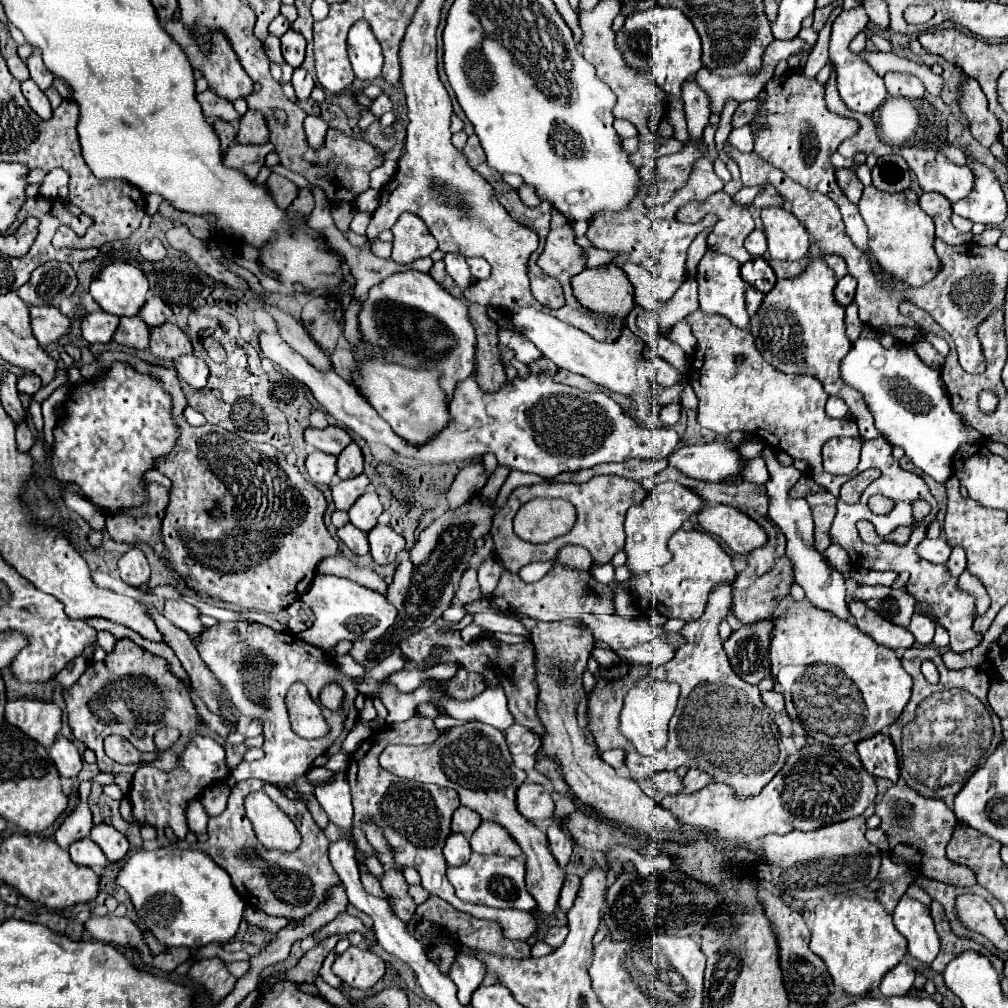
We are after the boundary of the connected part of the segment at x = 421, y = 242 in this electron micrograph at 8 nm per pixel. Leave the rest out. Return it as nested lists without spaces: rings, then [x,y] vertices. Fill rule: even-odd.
[[[403,214],[391,228],[393,232],[393,260],[397,264],[411,264],[417,258],[431,256],[437,250],[437,240],[431,236],[427,224],[415,214]]]

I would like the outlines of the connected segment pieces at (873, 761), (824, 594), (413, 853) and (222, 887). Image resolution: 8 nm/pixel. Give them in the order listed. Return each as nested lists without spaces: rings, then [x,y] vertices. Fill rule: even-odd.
[[[875,734],[871,740],[861,740],[857,744],[857,752],[861,756],[865,770],[871,776],[881,776],[881,778],[889,778],[891,782],[897,782],[899,764],[897,764],[895,748],[887,734]]]
[[[765,448],[763,450],[763,458],[767,462],[767,470],[771,474],[771,480],[767,482],[767,494],[771,496],[769,502],[769,518],[783,530],[785,538],[787,538],[787,548],[785,554],[793,564],[793,580],[795,584],[799,584],[805,590],[805,598],[817,606],[823,608],[827,612],[833,612],[837,618],[847,618],[849,610],[847,610],[847,588],[845,588],[845,578],[843,574],[833,568],[821,552],[815,550],[815,536],[813,536],[813,518],[811,518],[811,508],[807,504],[807,500],[791,500],[787,496],[789,488],[799,480],[801,472],[793,466],[781,466],[773,454],[773,448]]]
[[[413,716],[407,722],[383,726],[379,732],[375,732],[371,738],[367,738],[355,754],[351,754],[347,780],[349,780],[349,786],[351,786],[353,810],[355,810],[355,816],[353,816],[355,846],[361,852],[361,856],[375,856],[377,854],[373,850],[373,846],[367,842],[365,832],[361,828],[363,820],[371,820],[375,826],[379,826],[383,830],[383,836],[393,850],[395,862],[399,862],[401,866],[415,866],[419,870],[421,884],[423,884],[425,890],[447,900],[451,906],[455,906],[461,912],[469,912],[475,918],[487,918],[487,920],[499,922],[505,938],[509,936],[509,940],[527,942],[539,930],[539,924],[537,924],[537,920],[533,918],[531,912],[513,910],[513,908],[511,910],[497,910],[497,908],[491,908],[491,906],[467,904],[467,902],[463,902],[455,896],[455,890],[451,888],[451,882],[445,876],[447,862],[445,862],[445,856],[443,856],[443,844],[445,844],[447,836],[451,834],[453,810],[459,808],[457,792],[449,790],[449,788],[433,786],[433,784],[403,780],[395,774],[385,772],[377,764],[377,756],[383,752],[383,748],[387,744],[423,746],[423,744],[429,744],[429,742],[435,742],[435,740],[437,740],[437,730],[433,726],[433,720]],[[429,826],[431,826],[431,830],[429,830]]]
[[[173,846],[157,848],[151,852],[137,850],[121,868],[117,884],[127,890],[139,918],[145,922],[145,926],[149,926],[151,934],[169,948],[185,946],[195,950],[209,942],[225,944],[235,936],[243,918],[245,902],[235,892],[231,878],[227,876],[227,872],[223,872],[223,868],[219,868],[211,858],[207,858],[207,854],[199,850],[179,850]]]

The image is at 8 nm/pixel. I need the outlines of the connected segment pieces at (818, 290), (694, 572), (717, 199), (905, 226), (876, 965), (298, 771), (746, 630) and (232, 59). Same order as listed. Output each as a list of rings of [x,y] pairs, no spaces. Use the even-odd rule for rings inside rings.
[[[809,258],[811,264],[807,266],[805,274],[789,280],[777,280],[775,288],[765,294],[763,308],[759,308],[759,312],[751,318],[751,334],[755,336],[757,348],[761,348],[765,360],[771,366],[789,374],[815,376],[829,396],[839,396],[845,400],[863,438],[879,438],[863,398],[859,398],[853,388],[847,388],[839,376],[839,360],[847,354],[847,348],[851,348],[851,340],[845,336],[845,310],[839,308],[833,298],[837,280],[821,258]]]
[[[701,530],[675,532],[669,538],[669,552],[673,554],[673,558],[665,566],[627,580],[631,594],[643,608],[647,604],[665,618],[683,618],[687,622],[697,620],[707,608],[711,588],[719,584],[731,584],[735,580],[737,572],[733,568],[731,556],[717,544],[717,540]]]
[[[715,192],[715,196],[709,196],[705,202],[699,202],[699,204],[693,202],[693,204],[689,204],[689,206],[683,206],[683,208],[679,210],[679,220],[683,220],[683,222],[697,222],[697,220],[703,218],[705,214],[715,214],[715,216],[717,216],[717,224],[715,224],[713,232],[711,232],[709,238],[707,238],[709,248],[711,248],[713,252],[727,254],[727,256],[735,258],[737,262],[741,262],[741,264],[747,262],[747,260],[751,258],[751,254],[745,250],[743,242],[745,242],[747,234],[751,234],[753,228],[755,228],[753,218],[751,218],[747,206],[735,204],[735,202],[731,200],[731,196],[727,196],[725,192]]]
[[[865,188],[859,200],[859,212],[869,228],[869,248],[879,262],[879,266],[891,274],[893,278],[901,280],[909,288],[921,288],[931,278],[935,278],[939,270],[939,258],[933,250],[935,230],[931,218],[919,208],[917,202],[905,198],[905,194],[891,194],[877,188]],[[925,254],[925,264],[923,264]]]
[[[849,896],[841,904],[839,898],[817,904],[809,948],[825,962],[833,984],[843,988],[847,996],[865,996],[879,984],[883,996],[903,996],[915,980],[913,966],[907,960],[901,962],[907,954],[907,940],[897,932],[891,914],[877,900]]]
[[[219,622],[217,626],[205,628],[199,638],[193,640],[195,648],[199,650],[207,668],[215,674],[219,684],[227,690],[235,710],[249,718],[259,718],[263,722],[263,752],[265,756],[257,762],[241,762],[233,770],[233,778],[259,778],[269,784],[283,784],[289,786],[299,776],[307,774],[315,766],[323,766],[331,754],[331,746],[337,744],[347,736],[345,720],[359,718],[359,710],[355,708],[357,698],[357,682],[345,674],[341,674],[333,660],[321,650],[315,648],[301,638],[289,632],[275,632],[263,624],[249,624],[249,622]],[[293,682],[303,682],[311,688],[313,702],[319,704],[319,692],[329,682],[339,682],[345,688],[345,702],[341,712],[331,712],[321,706],[325,720],[331,726],[331,732],[319,740],[305,740],[291,730],[289,714],[285,706],[285,692]]]
[[[765,618],[753,624],[743,624],[725,640],[725,652],[735,674],[749,684],[759,684],[769,676],[769,644],[775,622]]]
[[[175,14],[175,20],[171,20],[165,26],[167,34],[183,48],[183,52],[187,54],[189,62],[193,68],[201,70],[203,78],[209,82],[209,90],[213,90],[215,94],[223,96],[229,102],[235,102],[237,98],[247,98],[253,90],[253,80],[247,76],[247,72],[243,72],[243,68],[239,66],[239,60],[235,56],[235,52],[231,52],[231,48],[227,48],[227,42],[223,40],[223,36],[213,36],[213,46],[209,56],[203,56],[199,52],[199,48],[195,48],[195,40],[191,40],[191,32],[187,32],[187,28],[183,28],[183,24],[179,24],[179,14]]]

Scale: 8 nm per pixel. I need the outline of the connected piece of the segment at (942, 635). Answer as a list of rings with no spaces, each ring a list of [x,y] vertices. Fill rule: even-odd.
[[[929,616],[929,618],[935,624],[935,638],[933,638],[933,642],[937,646],[941,646],[941,648],[947,648],[949,646],[949,634],[947,634],[947,630],[943,626],[939,626],[939,620],[935,620],[935,616]]]

